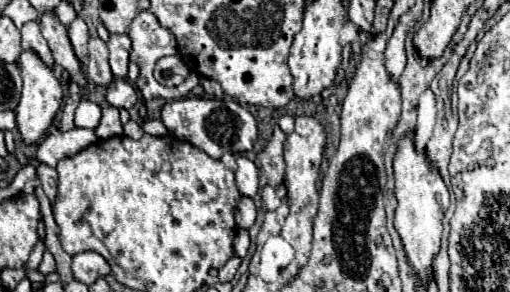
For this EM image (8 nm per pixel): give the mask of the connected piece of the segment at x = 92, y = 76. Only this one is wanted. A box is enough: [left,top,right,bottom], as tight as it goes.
[86,39,114,87]

